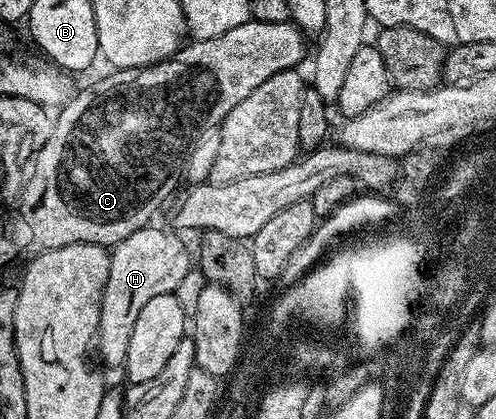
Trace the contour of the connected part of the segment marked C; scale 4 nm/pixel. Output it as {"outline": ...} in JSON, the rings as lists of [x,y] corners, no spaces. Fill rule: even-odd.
{"outline":[[[251,18],[248,22],[244,22],[244,26],[236,26],[224,34],[219,34],[216,38],[191,39],[189,42],[183,43],[173,56],[169,56],[167,60],[162,60],[158,64],[150,64],[146,68],[119,68],[111,71],[109,73],[111,76],[106,76],[103,80],[88,85],[83,92],[75,91],[70,99],[62,105],[57,115],[53,117],[50,133],[42,149],[33,153],[34,169],[31,172],[29,169],[20,193],[20,208],[26,211],[26,220],[29,221],[32,234],[34,234],[34,246],[38,246],[43,252],[73,244],[113,246],[124,238],[128,238],[128,234],[136,234],[136,230],[147,227],[153,221],[150,219],[157,214],[158,207],[165,202],[166,195],[177,186],[178,180],[174,175],[177,172],[179,175],[186,156],[194,147],[194,141],[198,139],[202,129],[221,125],[222,119],[236,105],[244,102],[244,98],[248,98],[248,94],[252,94],[252,90],[256,90],[256,86],[260,86],[270,77],[294,69],[293,67],[298,65],[306,54],[306,40],[305,33],[302,33],[293,21],[270,23]]]}

